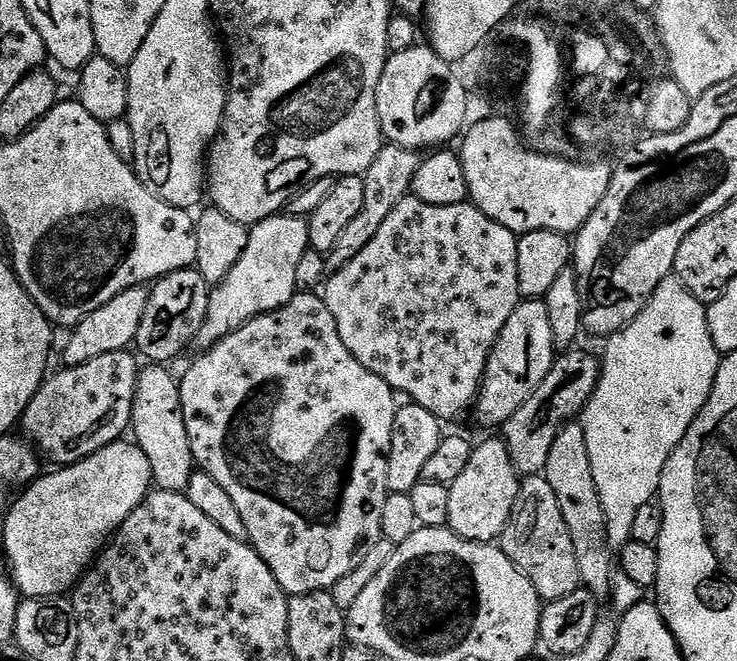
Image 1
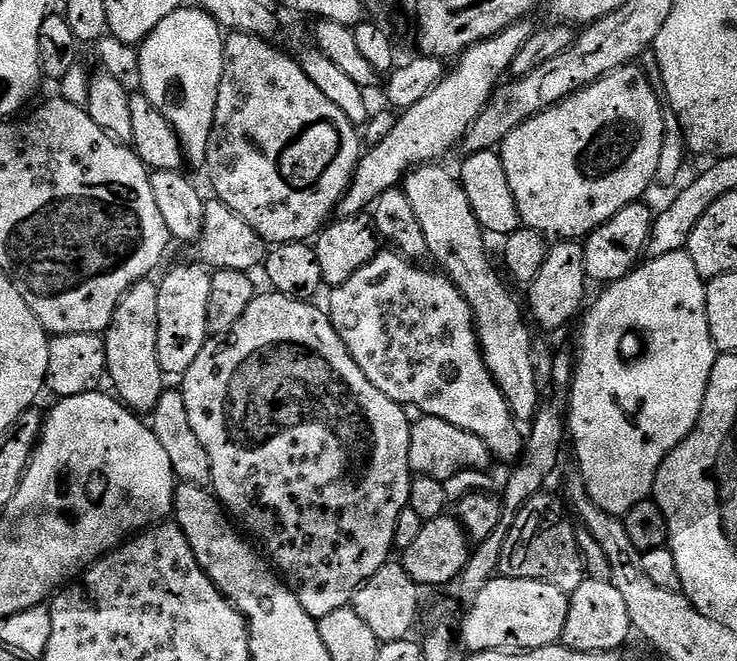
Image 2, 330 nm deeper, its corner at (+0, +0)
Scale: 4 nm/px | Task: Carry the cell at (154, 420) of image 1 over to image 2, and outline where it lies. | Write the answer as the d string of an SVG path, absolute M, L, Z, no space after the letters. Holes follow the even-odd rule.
M151 279L140 280L118 302L114 318L107 332L103 333L106 346L107 379L112 380L115 395L137 414L151 414L166 390L166 377L158 362L158 287Z

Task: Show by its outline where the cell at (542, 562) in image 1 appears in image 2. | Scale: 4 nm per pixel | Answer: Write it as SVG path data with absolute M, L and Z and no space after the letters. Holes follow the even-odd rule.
M541 494L530 498L526 506L516 514L516 521L510 530L510 534L504 543L502 558L500 559L499 575L509 576L510 578L526 578L527 580L537 580L538 582L550 582L558 586L563 592L571 594L582 586L586 578L583 554L580 552L578 538L576 537L577 525L568 521L568 516L564 513L566 504L563 499L556 496Z

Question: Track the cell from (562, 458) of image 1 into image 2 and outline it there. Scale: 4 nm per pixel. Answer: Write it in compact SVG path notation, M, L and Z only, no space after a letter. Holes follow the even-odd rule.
M433 162L413 168L404 177L402 190L406 198L410 198L414 214L418 214L418 226L422 226L422 234L426 234L428 256L441 264L437 265L454 282L470 306L472 317L476 319L480 353L484 355L486 366L502 390L512 415L520 422L531 421L542 408L542 381L534 370L534 339L532 340L532 332L528 329L530 320L525 305L521 297L519 300L504 285L505 277L500 277L492 269L492 260L484 245L486 233L480 227L478 218L474 218L474 210L470 210L470 198L466 198L466 190L453 173L451 176L440 166Z

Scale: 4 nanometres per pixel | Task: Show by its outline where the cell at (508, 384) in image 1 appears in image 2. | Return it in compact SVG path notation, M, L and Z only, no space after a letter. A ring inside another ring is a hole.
M561 240L553 243L546 254L546 262L542 262L542 274L538 274L534 283L527 285L527 311L530 313L531 319L535 323L537 320L546 331L556 332L581 315L582 309L585 307L584 291L588 287L590 287L590 281L586 274L583 243L575 240Z

